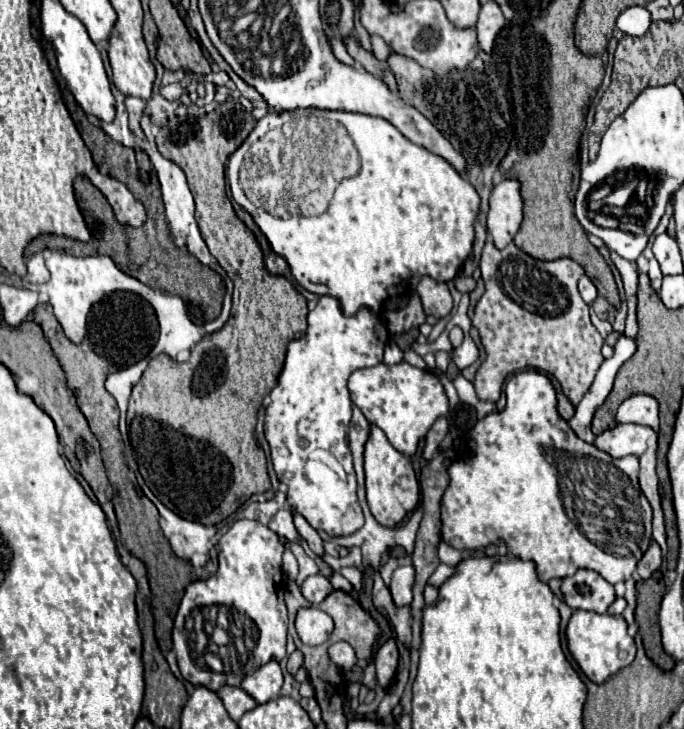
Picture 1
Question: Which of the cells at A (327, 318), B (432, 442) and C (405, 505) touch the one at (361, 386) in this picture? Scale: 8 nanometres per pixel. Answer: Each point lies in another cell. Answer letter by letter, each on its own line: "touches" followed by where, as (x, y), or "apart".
A: touches (352, 373)
B: touches (433, 424)
C: touches (389, 440)

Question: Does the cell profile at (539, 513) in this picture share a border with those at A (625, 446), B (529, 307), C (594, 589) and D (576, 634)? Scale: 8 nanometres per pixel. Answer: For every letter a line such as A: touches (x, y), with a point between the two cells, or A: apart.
A: touches (611, 455)
B: touches (524, 370)
C: touches (591, 569)
D: apart

